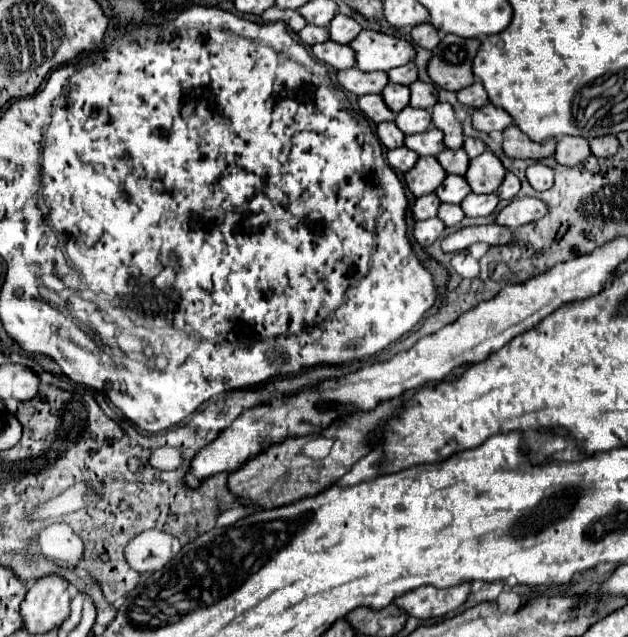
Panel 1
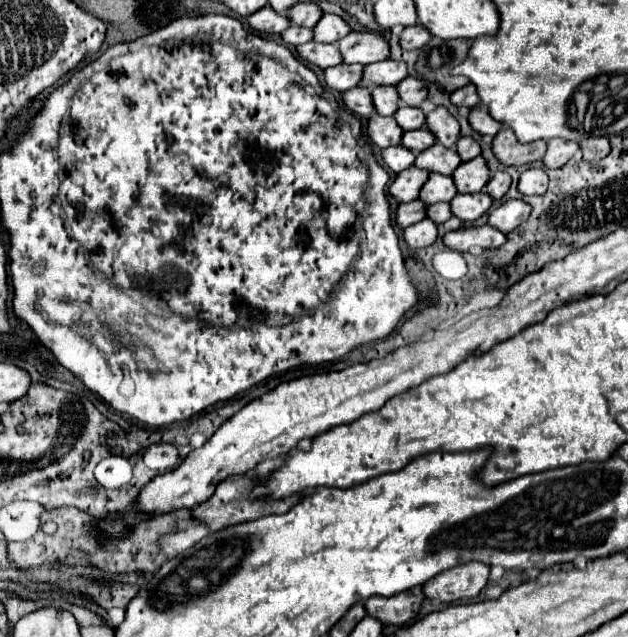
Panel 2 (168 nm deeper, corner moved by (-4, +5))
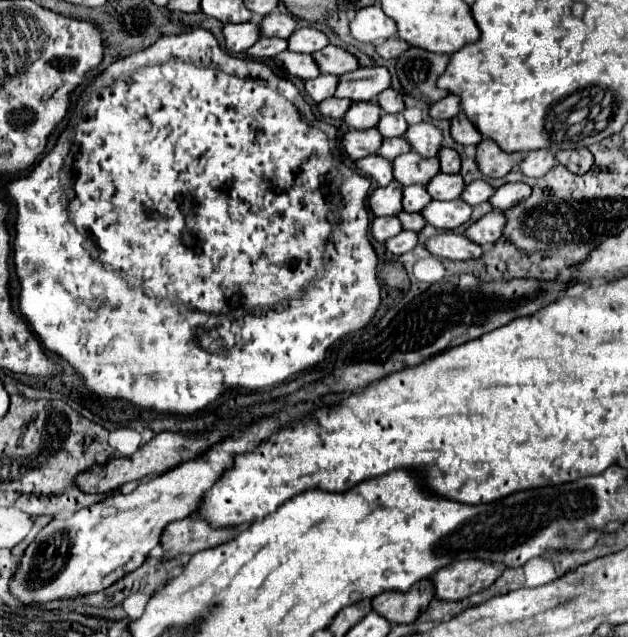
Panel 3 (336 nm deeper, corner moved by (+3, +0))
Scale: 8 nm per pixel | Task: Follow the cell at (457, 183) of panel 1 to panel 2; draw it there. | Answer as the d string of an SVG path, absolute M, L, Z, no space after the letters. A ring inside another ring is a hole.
M431 173L429 175L429 181L423 185L421 189L421 199L425 203L439 203L439 201L451 201L457 193L457 187L455 187L455 181L451 175L439 175L439 173ZM449 195L449 197L447 197ZM453 195L453 197L451 197Z

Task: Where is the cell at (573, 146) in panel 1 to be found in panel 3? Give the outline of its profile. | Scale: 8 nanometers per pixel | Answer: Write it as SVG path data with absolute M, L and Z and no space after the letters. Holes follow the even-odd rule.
M532 150L526 154L526 158L520 162L520 170L524 176L544 176L554 166L554 154L544 150Z

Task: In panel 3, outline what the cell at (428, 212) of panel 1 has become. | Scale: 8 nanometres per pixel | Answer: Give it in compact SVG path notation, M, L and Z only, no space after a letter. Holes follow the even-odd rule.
M388 216L388 218L374 218L374 220L372 220L370 230L372 230L374 240L378 240L378 242L386 242L388 238L392 238L392 236L396 236L396 234L400 234L400 232L402 232L400 222L396 220L396 216Z

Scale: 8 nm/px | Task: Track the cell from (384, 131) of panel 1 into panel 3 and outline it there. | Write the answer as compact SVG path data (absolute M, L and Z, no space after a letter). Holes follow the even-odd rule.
M376 128L372 130L348 130L342 136L342 148L346 152L346 156L350 160L360 160L368 154L376 154L376 148L380 148L380 132L376 132Z

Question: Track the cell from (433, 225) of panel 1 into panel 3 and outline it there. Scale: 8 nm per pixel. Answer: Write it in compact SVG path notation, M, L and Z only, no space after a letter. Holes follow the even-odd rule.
M404 230L404 232L400 232L396 238L390 238L384 246L386 246L386 250L388 250L388 252L392 252L392 254L396 254L396 256L402 256L402 254L410 252L416 244L418 244L416 234L414 234L414 232Z

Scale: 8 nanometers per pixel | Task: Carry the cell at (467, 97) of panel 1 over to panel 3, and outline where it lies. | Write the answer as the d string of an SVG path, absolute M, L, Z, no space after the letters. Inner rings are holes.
M452 94L430 106L430 118L438 118L438 120L452 120L458 112L460 112L458 100Z

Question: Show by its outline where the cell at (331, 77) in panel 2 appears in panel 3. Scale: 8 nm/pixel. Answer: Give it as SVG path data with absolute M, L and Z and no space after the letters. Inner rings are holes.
M320 74L314 80L306 80L304 82L304 90L318 104L318 102L322 102L322 100L326 100L326 98L332 96L332 92L336 90L336 84L338 84L338 78L336 76Z

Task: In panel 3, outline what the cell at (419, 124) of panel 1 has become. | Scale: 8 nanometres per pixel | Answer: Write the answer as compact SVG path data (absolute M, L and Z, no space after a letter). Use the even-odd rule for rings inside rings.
M382 114L376 128L384 138L394 138L394 136L404 136L408 124L402 114Z

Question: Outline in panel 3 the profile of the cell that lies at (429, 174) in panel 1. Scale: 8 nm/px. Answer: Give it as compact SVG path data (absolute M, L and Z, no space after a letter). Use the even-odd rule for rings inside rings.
M392 180L384 188L376 188L366 200L372 214L374 216L396 216L396 214L400 214L402 212L400 192L402 192L402 184L396 184L396 180Z

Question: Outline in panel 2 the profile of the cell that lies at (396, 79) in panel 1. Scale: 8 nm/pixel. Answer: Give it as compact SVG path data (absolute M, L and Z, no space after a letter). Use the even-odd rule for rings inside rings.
M379 61L371 63L365 67L365 79L361 87L371 87L371 85L395 85L401 79L407 77L407 63L405 61Z

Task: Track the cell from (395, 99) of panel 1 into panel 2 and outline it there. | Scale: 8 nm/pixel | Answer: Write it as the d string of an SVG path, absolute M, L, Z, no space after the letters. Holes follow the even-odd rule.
M395 85L371 87L371 95L379 115L395 115L395 111L399 109L399 93Z

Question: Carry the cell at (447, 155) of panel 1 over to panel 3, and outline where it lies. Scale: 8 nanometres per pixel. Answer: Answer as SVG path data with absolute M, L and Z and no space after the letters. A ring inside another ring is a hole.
M406 152L402 156L396 156L392 162L392 174L394 180L402 186L410 184L428 184L432 176L436 176L440 170L440 164L436 164L436 158L422 158L416 156L416 152Z

